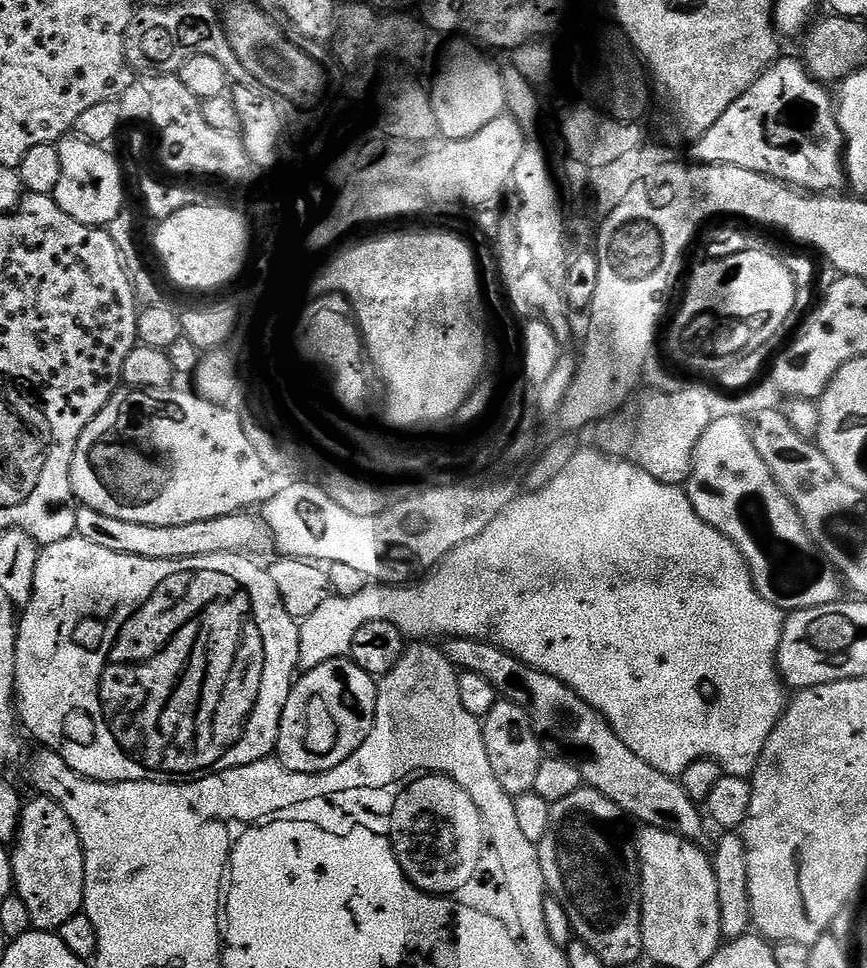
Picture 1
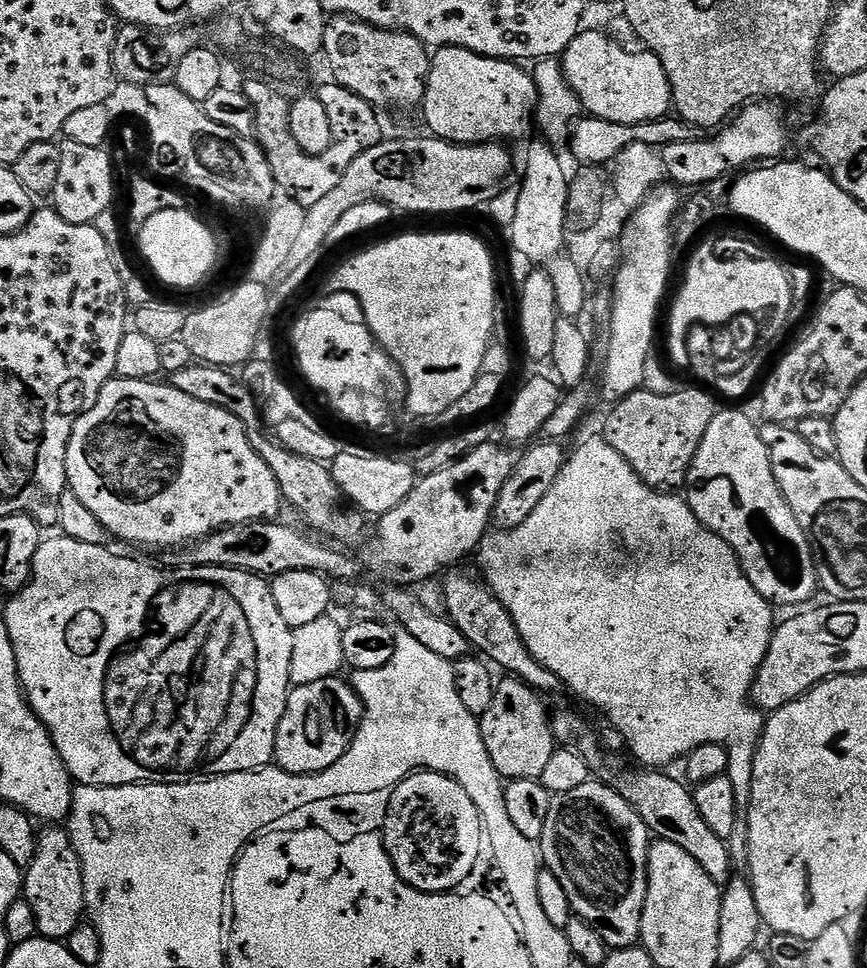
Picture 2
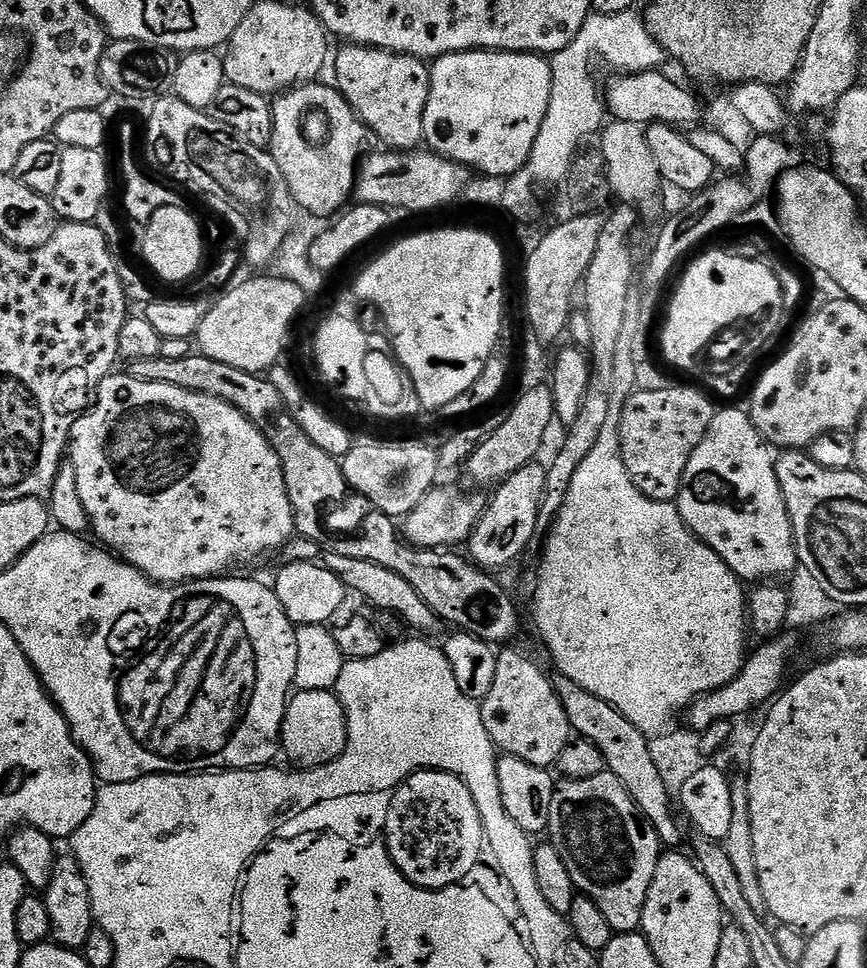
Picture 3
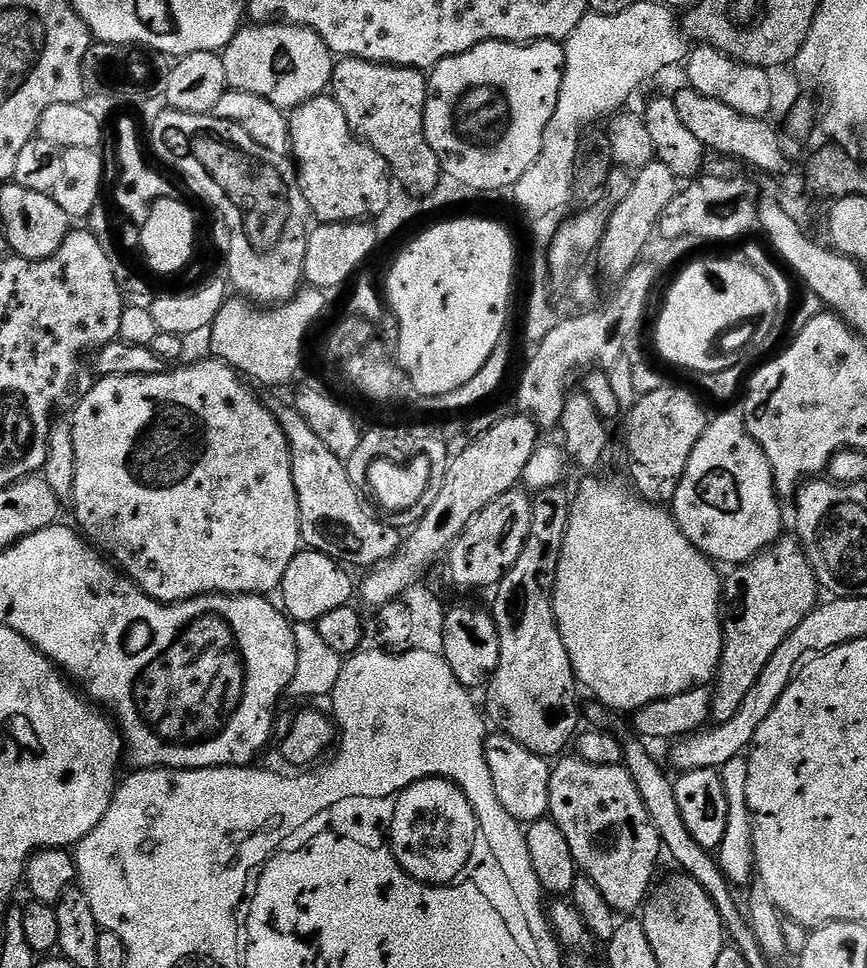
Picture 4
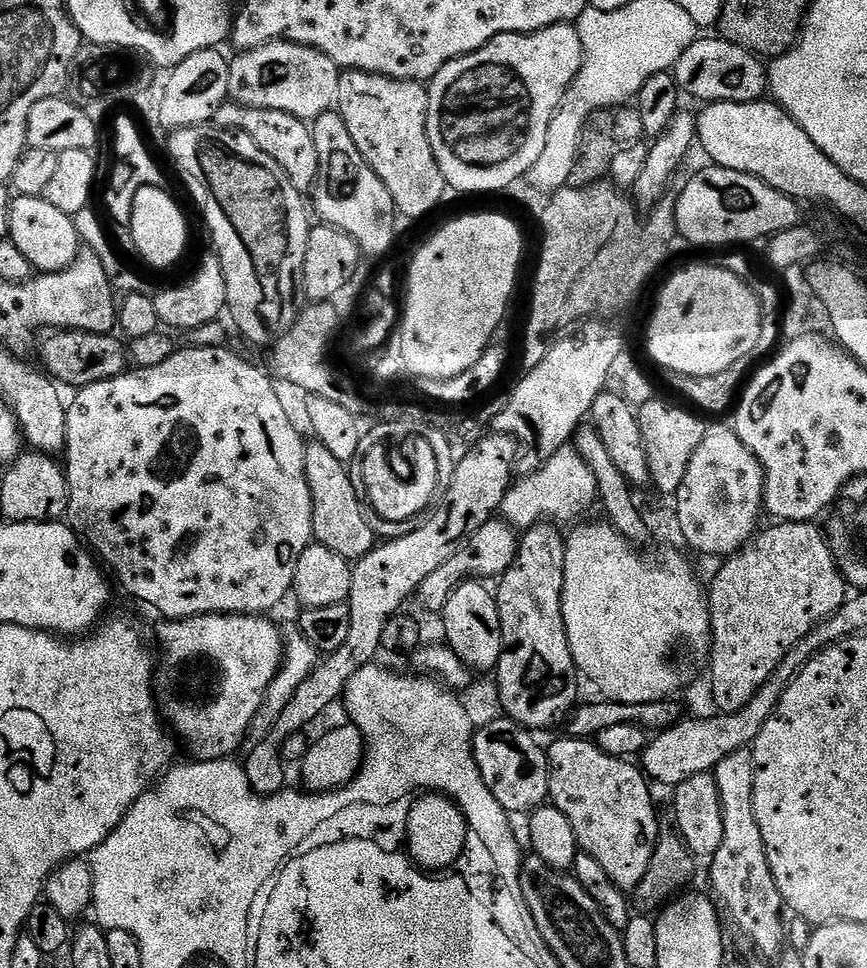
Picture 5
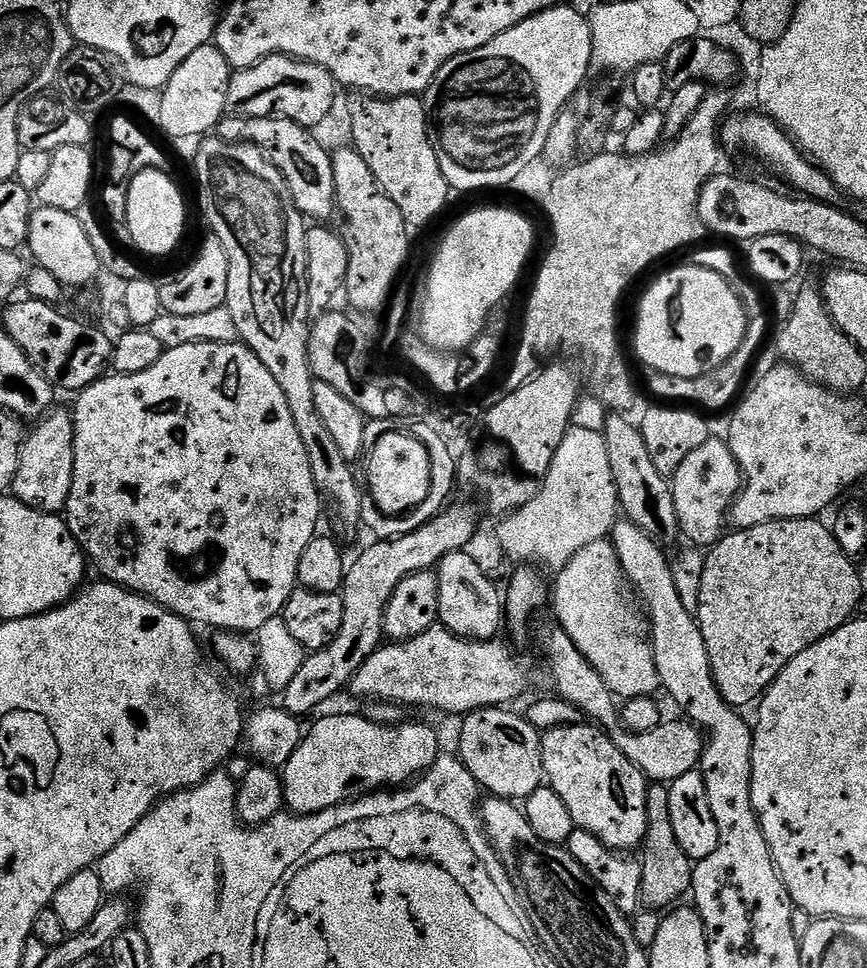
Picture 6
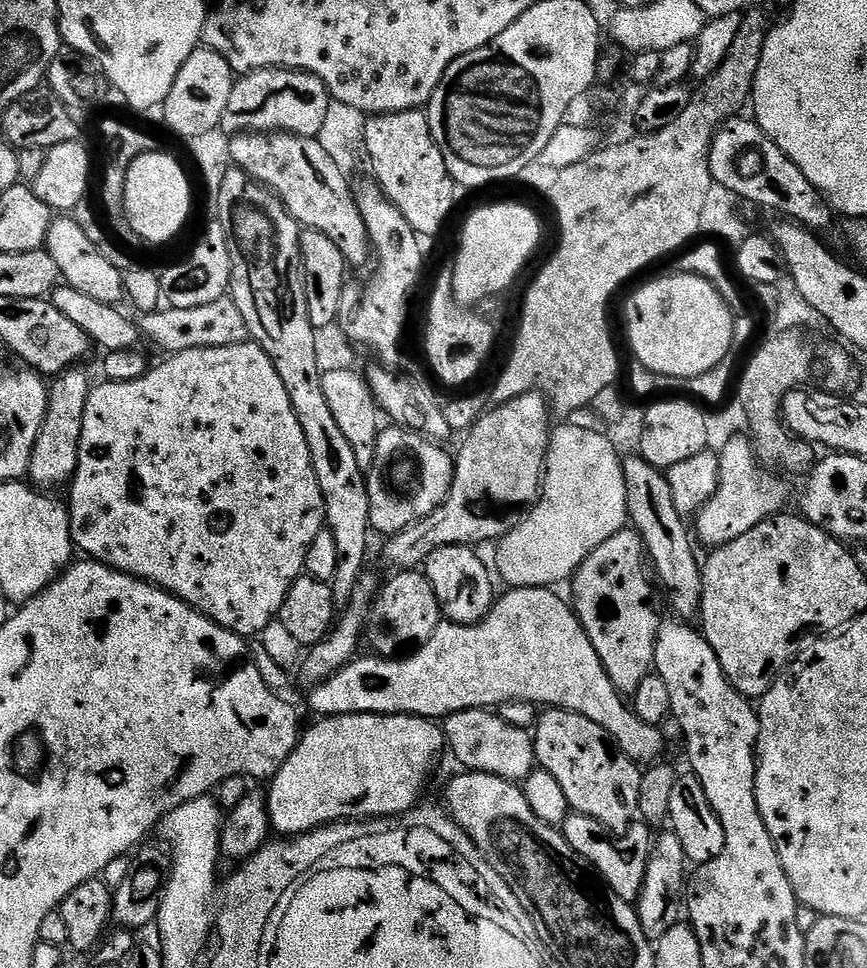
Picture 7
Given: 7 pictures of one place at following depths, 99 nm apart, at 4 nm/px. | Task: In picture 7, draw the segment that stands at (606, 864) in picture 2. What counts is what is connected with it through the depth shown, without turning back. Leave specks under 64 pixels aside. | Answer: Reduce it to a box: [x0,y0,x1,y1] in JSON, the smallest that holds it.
[534,708,641,834]

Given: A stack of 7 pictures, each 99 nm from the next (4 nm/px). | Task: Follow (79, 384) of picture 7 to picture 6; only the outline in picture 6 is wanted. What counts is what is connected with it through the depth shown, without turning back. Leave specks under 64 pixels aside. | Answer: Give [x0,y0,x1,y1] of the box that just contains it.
[10,406,76,514]

